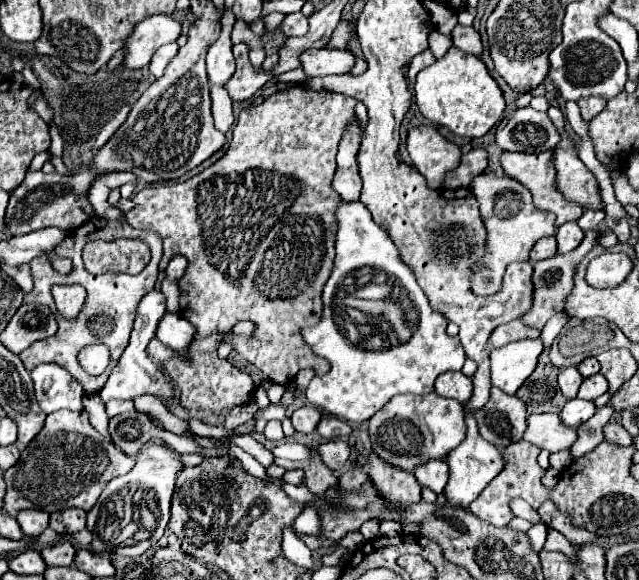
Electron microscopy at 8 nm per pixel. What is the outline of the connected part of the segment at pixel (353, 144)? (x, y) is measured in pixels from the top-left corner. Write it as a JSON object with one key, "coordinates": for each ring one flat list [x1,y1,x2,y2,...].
{"coordinates":[[353,124,347,128,347,132,339,144,337,172,333,178,333,188,347,202,359,202,359,194,361,194,357,152,359,152,359,126]]}

